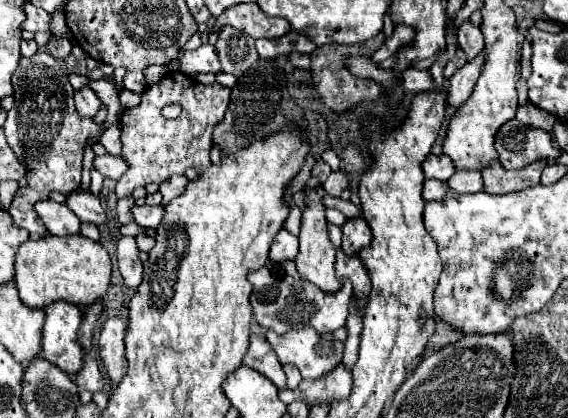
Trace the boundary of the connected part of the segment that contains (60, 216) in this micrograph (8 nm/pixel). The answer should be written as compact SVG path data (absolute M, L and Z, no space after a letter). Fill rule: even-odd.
M51 199L37 201L35 211L51 235L79 233L81 221L79 221L79 217L75 217L75 213L71 213L71 209L67 209L65 203L55 203Z

